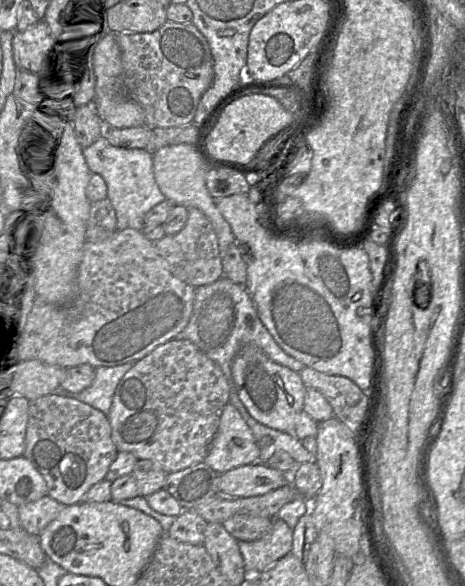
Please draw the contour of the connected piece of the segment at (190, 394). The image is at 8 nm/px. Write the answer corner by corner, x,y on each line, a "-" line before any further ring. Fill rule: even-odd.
171,339
168,342
157,346
149,354
134,363
132,368
126,372
119,381
115,389
112,405
108,414
112,441
118,452
130,452
135,455
137,459
148,459
158,463
166,473
179,471
193,464
203,462
208,453
210,444
217,432
224,406
229,401
229,395
230,384
218,364
209,359
191,341

